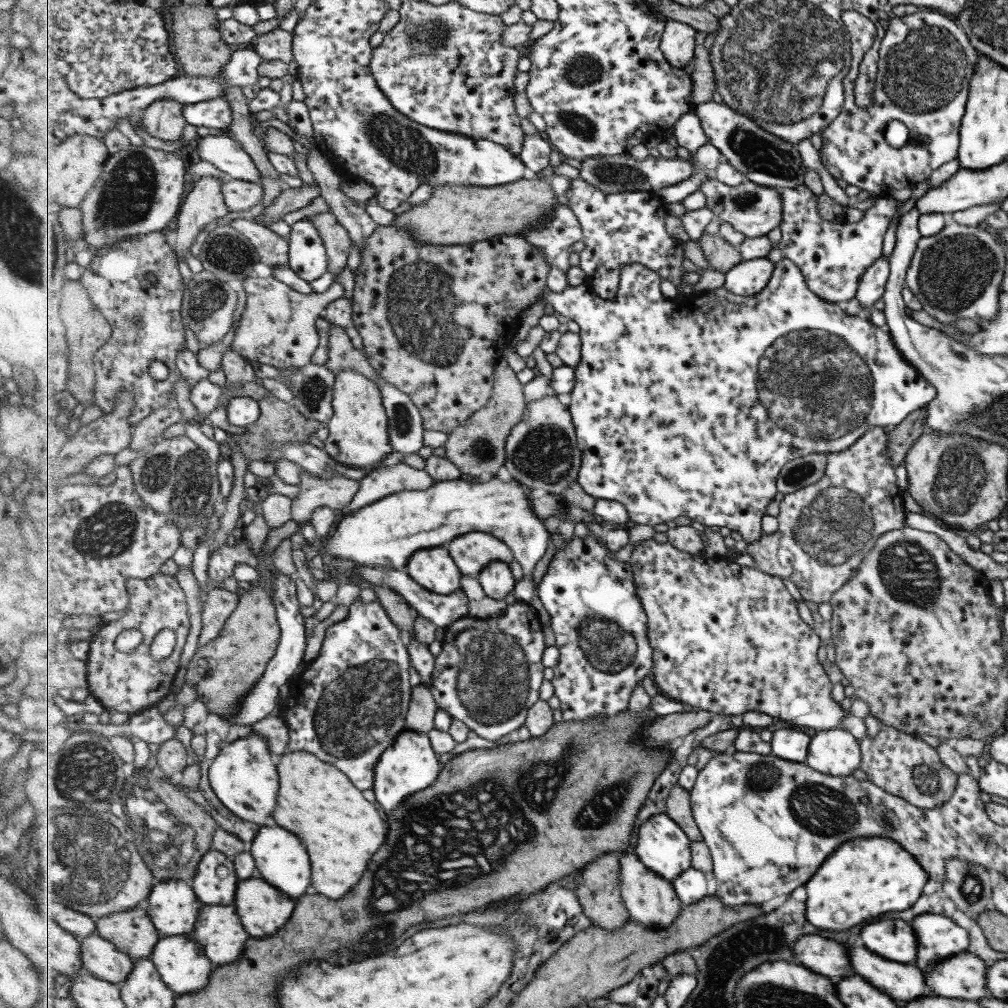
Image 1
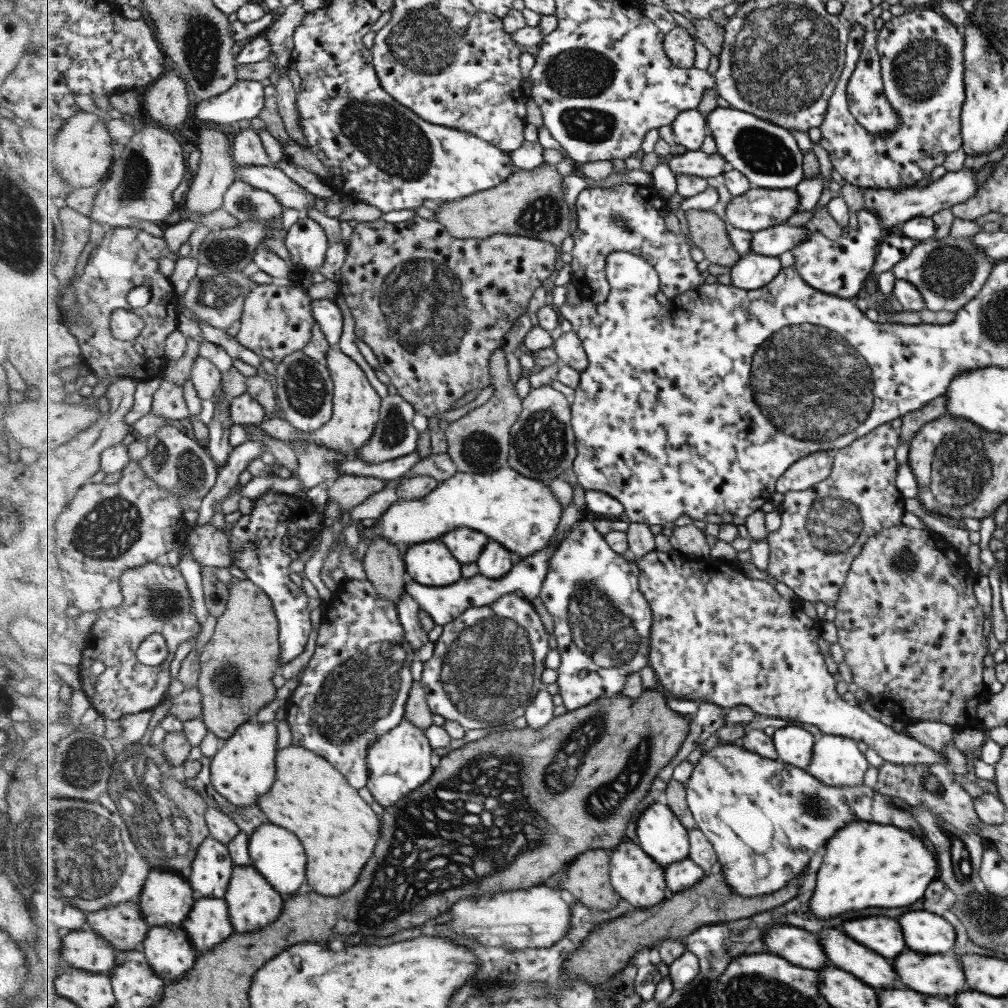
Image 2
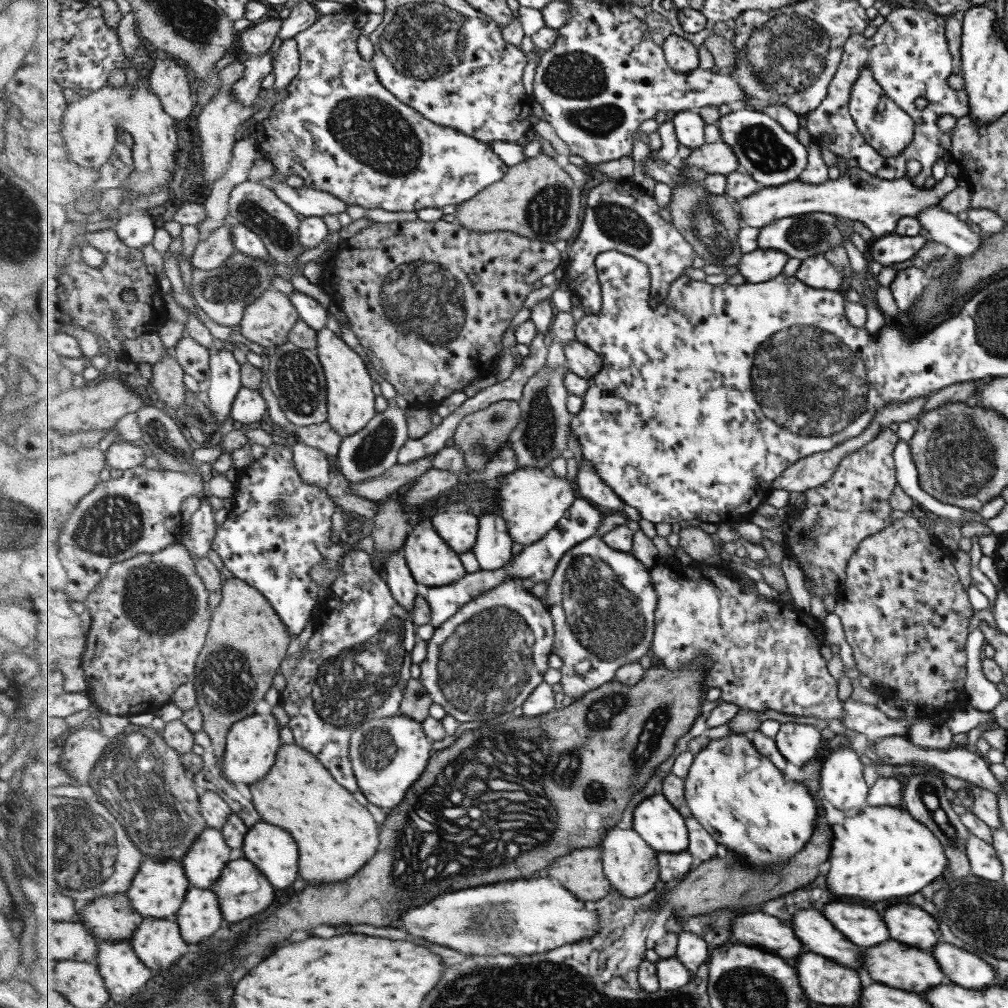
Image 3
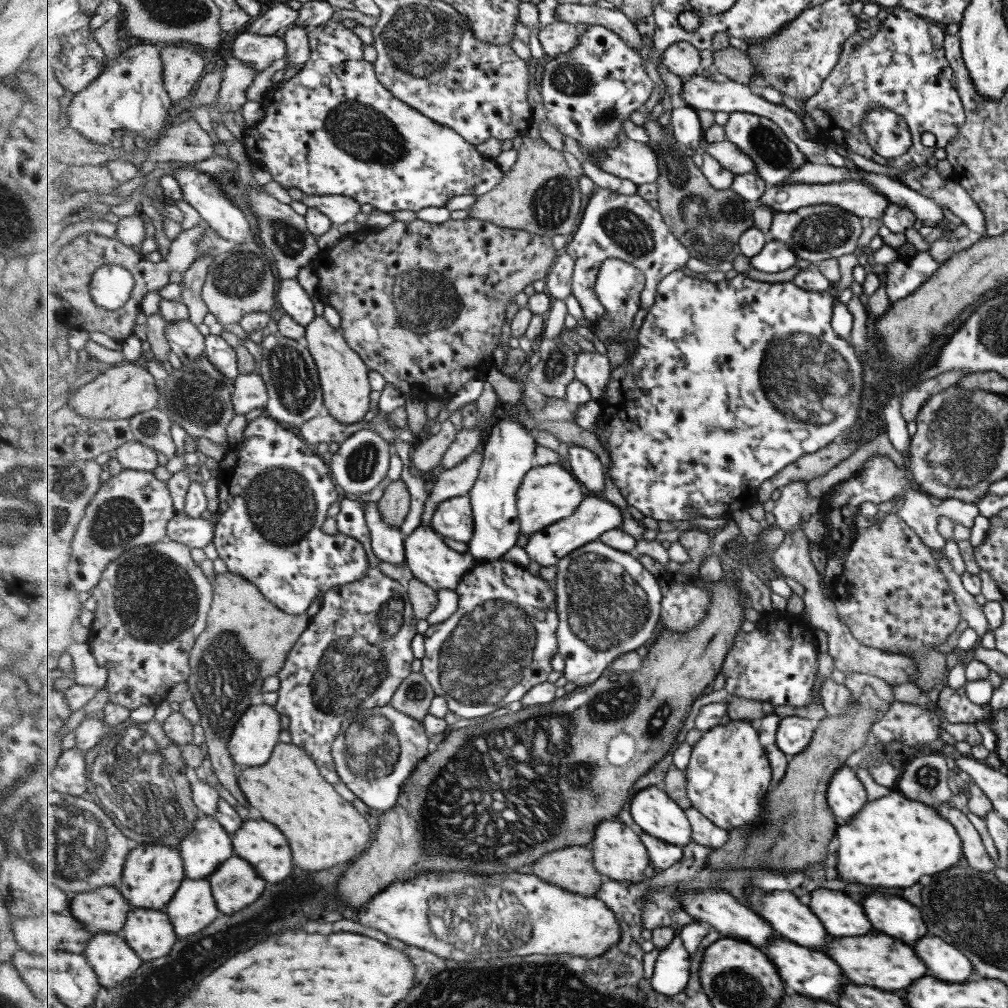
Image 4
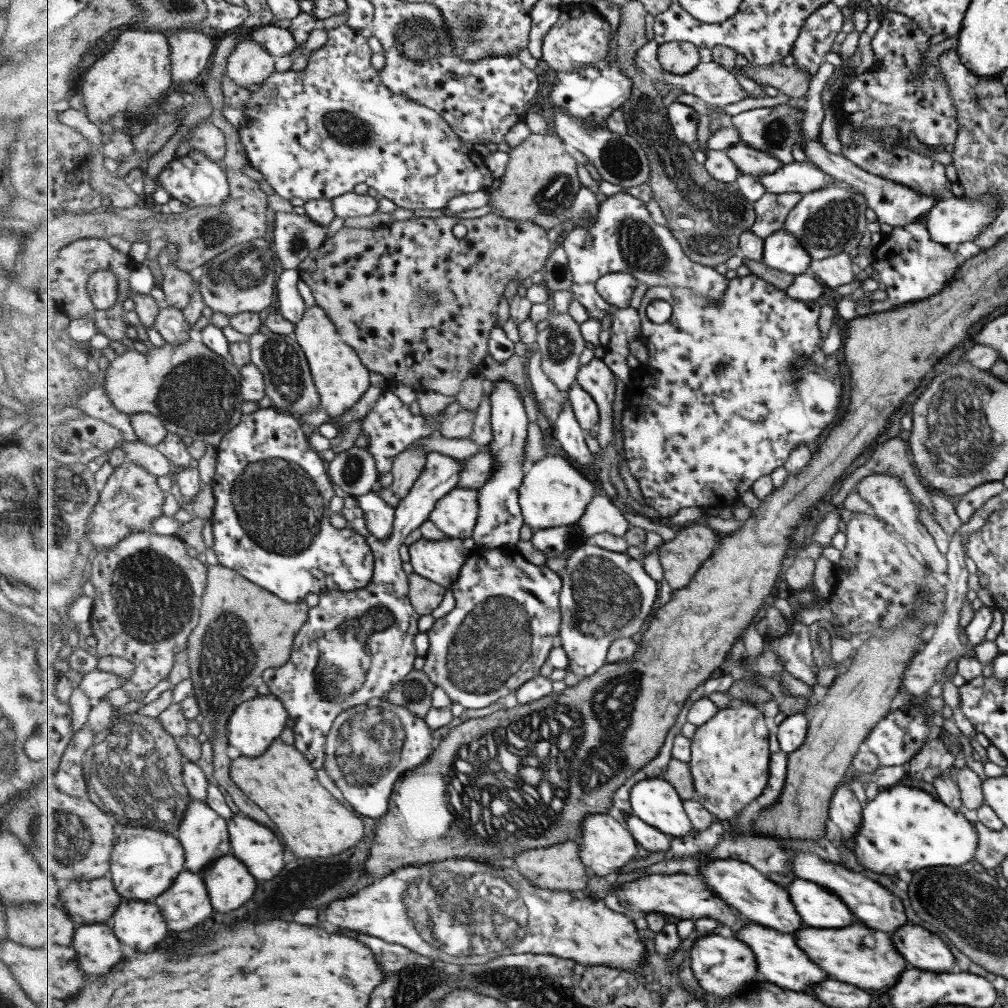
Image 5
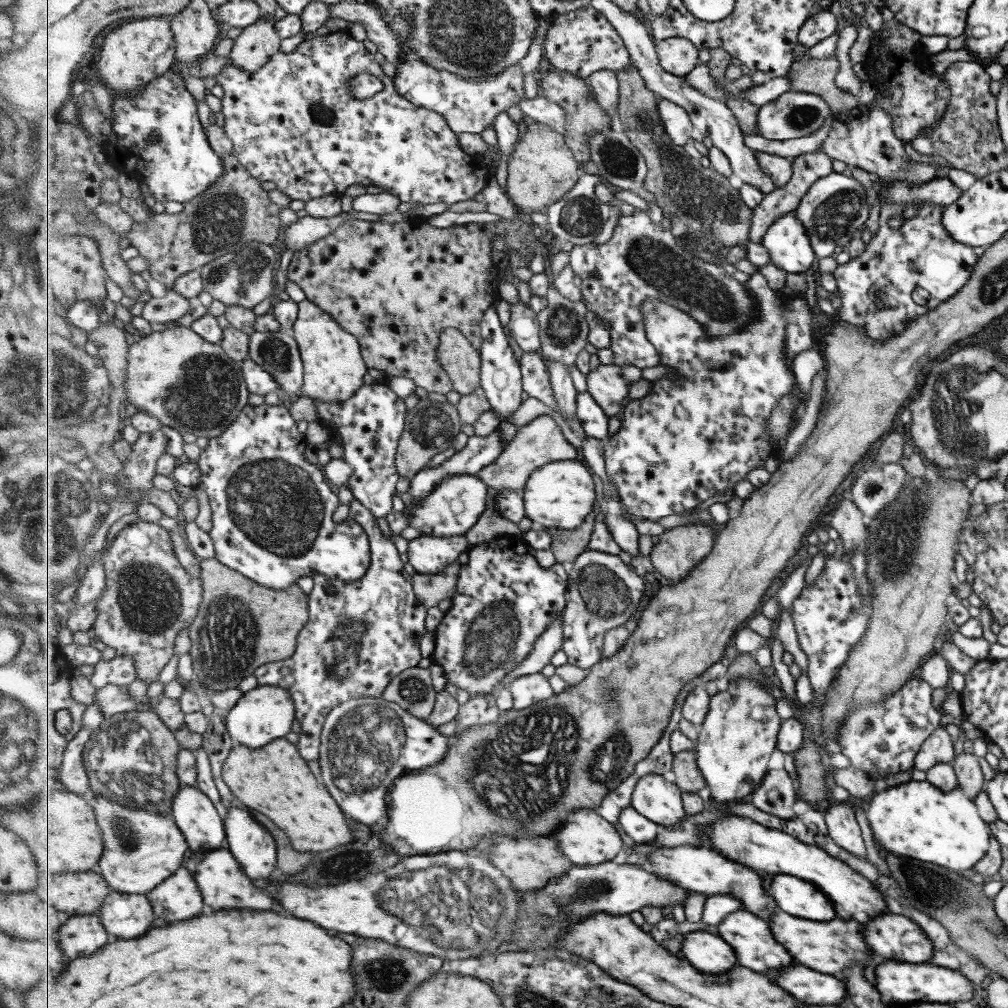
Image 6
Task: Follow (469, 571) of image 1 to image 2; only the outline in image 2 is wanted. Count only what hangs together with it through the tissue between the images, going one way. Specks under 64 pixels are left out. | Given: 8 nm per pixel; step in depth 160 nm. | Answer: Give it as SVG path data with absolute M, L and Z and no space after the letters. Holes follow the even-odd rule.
M459 527L448 533L441 540L462 565L477 562L492 542L484 533L469 527Z

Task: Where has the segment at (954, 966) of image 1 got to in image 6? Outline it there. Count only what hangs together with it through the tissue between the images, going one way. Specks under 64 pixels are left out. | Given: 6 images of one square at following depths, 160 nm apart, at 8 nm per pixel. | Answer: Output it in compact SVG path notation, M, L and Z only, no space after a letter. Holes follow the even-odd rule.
M779 911L767 921L772 925L777 942L791 953L795 962L820 974L839 972L841 968L851 966L853 962L865 968L865 964L869 963L869 958L873 954L868 949L867 941L864 940L864 925L856 920L844 921L835 918L827 922L817 922Z

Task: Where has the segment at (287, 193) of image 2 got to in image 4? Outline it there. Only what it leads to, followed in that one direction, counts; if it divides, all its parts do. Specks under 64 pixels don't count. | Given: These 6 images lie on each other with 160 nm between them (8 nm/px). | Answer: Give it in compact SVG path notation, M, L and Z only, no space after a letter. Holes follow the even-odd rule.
M309 194L306 195L303 203L307 207L316 208L327 214L335 225L353 221L353 218L361 212L362 205L356 198L343 195L313 196Z

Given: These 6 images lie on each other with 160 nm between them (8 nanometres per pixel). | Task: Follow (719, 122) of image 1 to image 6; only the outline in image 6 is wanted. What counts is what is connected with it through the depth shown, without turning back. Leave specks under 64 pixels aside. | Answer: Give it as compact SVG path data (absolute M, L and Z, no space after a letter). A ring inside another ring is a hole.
M791 90L779 99L760 107L759 135L768 140L790 140L799 136L809 136L819 130L825 119L832 114L828 104L820 96Z

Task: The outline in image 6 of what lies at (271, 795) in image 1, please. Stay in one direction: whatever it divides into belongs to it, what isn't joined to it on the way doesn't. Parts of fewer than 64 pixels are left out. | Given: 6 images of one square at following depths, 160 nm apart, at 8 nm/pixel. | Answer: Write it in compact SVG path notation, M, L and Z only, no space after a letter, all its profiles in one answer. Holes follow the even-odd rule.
M258 685L247 691L229 711L226 719L228 733L235 744L247 744L249 748L261 748L291 732L296 718L296 704L292 694L273 685Z

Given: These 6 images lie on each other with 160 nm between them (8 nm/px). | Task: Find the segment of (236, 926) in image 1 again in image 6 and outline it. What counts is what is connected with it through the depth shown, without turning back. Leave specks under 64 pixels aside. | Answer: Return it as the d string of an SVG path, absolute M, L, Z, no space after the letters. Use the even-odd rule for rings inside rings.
M184 866L165 882L146 894L152 901L158 920L189 920L203 912L203 894L195 882L195 875Z

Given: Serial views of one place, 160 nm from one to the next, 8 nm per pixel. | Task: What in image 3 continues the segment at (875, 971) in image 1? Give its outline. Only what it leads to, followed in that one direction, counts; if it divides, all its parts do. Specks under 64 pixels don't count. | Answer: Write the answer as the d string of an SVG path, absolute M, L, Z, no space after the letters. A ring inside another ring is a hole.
M813 909L798 910L790 923L797 938L804 944L805 950L817 952L825 958L837 960L847 968L859 968L859 948L853 946L845 936L841 936L819 911Z

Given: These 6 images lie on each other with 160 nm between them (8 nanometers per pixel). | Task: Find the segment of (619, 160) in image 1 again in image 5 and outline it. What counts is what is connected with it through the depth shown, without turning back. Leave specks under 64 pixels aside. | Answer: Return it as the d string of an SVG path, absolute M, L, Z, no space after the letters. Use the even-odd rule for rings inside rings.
M738 143L727 149L728 157L740 168L741 174L772 175L787 165L778 159L778 156L772 155L764 150L749 147L744 143Z

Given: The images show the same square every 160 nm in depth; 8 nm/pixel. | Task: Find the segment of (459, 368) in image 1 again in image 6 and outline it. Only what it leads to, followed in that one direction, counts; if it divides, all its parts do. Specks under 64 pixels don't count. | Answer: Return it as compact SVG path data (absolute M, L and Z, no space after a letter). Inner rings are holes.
M518 213L509 221L502 217L497 223L467 223L449 228L437 228L429 219L416 217L391 223L349 219L333 234L295 252L288 266L287 278L299 286L310 301L320 305L341 326L360 341L364 359L369 368L385 373L386 378L407 377L428 392L447 394L454 390L452 377L440 363L440 334L444 328L458 328L480 352L483 347L482 323L485 313L495 305L499 268L493 262L491 250L497 236L505 240L511 250L532 258L533 242L545 242L546 236L538 231L524 215Z

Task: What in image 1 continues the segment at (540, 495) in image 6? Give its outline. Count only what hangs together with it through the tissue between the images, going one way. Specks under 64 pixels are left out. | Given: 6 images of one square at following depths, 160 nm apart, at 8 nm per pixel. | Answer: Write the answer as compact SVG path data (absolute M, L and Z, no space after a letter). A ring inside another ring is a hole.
M495 476L482 478L481 482L461 479L439 481L428 490L402 491L385 496L385 499L361 508L361 511L340 516L337 529L330 537L321 537L310 522L302 533L309 545L317 545L318 554L330 554L365 566L374 564L394 569L407 566L409 559L419 551L447 546L468 532L488 532L513 551L523 570L513 599L528 603L535 596L533 572L537 562L549 550L550 533L545 522L531 510L531 498L523 486L515 478L503 482Z

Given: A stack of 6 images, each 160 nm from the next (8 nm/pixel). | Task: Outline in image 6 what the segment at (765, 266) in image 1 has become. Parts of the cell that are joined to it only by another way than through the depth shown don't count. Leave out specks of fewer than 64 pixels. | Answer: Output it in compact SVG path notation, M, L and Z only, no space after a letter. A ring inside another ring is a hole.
M796 210L775 221L762 243L771 253L772 264L787 273L802 274L815 260L805 225L798 219Z

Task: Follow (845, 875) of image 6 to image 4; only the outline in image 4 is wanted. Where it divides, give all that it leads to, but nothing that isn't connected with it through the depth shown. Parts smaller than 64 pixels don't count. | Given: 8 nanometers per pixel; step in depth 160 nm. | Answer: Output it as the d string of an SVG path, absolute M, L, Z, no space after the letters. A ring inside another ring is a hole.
M879 892L863 894L861 904L869 912L871 926L883 934L892 936L911 946L918 938L927 934L921 912L901 898L889 898Z

